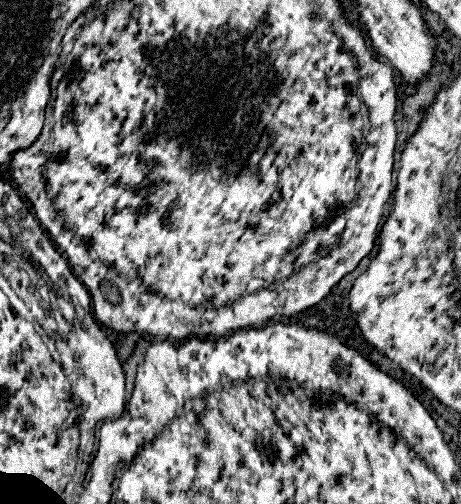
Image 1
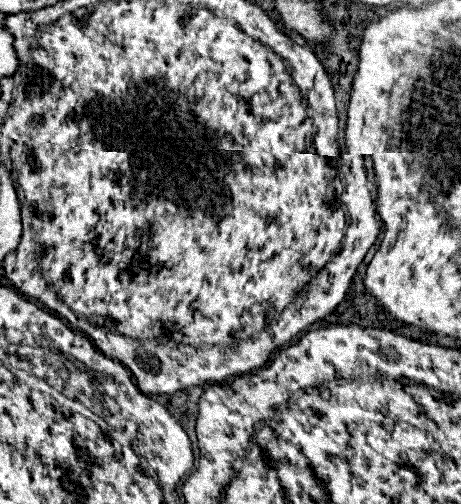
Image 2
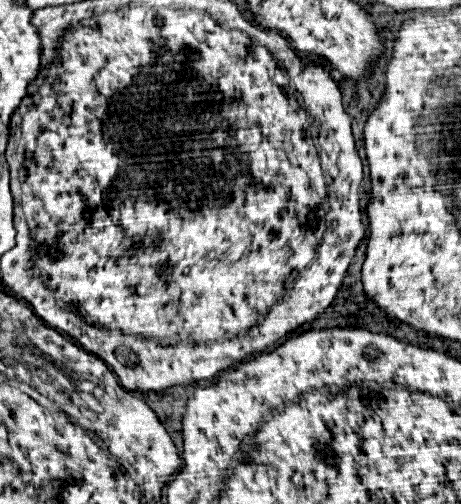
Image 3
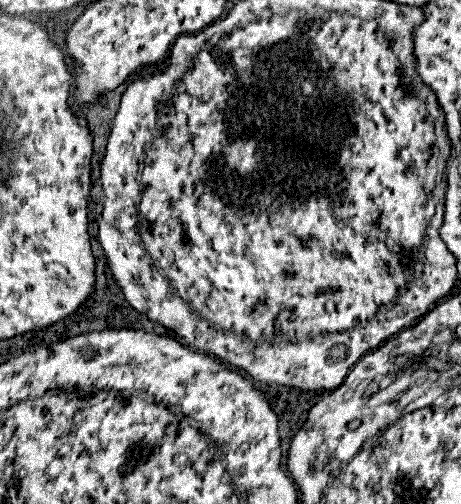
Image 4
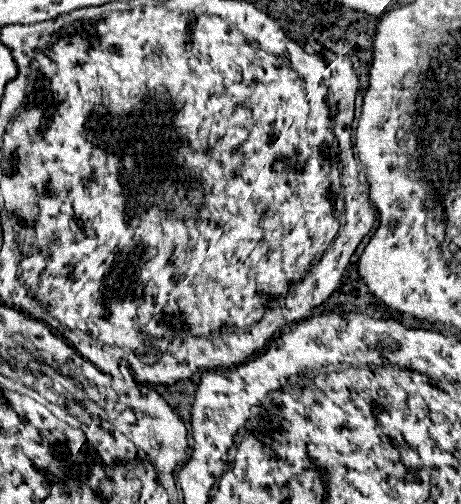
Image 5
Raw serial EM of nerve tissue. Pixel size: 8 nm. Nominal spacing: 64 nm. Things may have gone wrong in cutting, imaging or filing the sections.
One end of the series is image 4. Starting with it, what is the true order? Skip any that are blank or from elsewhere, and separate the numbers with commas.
4, 3, 1, 2, 5

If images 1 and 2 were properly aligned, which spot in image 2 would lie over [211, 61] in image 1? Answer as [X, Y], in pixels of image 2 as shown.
[138, 106]

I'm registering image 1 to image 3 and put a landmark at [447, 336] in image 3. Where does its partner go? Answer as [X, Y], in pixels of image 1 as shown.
[415, 376]

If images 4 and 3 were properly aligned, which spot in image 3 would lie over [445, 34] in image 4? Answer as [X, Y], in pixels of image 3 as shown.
[15, 34]

